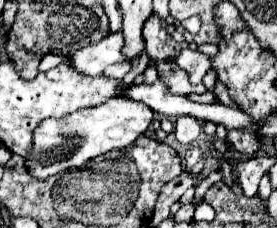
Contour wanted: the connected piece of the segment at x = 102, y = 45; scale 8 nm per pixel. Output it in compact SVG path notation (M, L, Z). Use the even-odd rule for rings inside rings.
M114 32L108 34L108 38L104 38L96 46L86 46L74 54L68 54L68 58L78 72L88 76L98 76L110 64L124 62L122 48L124 48L124 36L122 32Z

